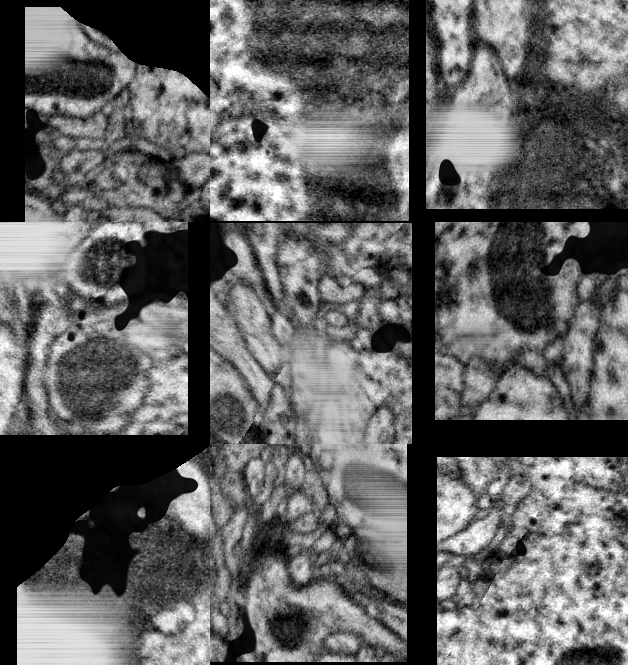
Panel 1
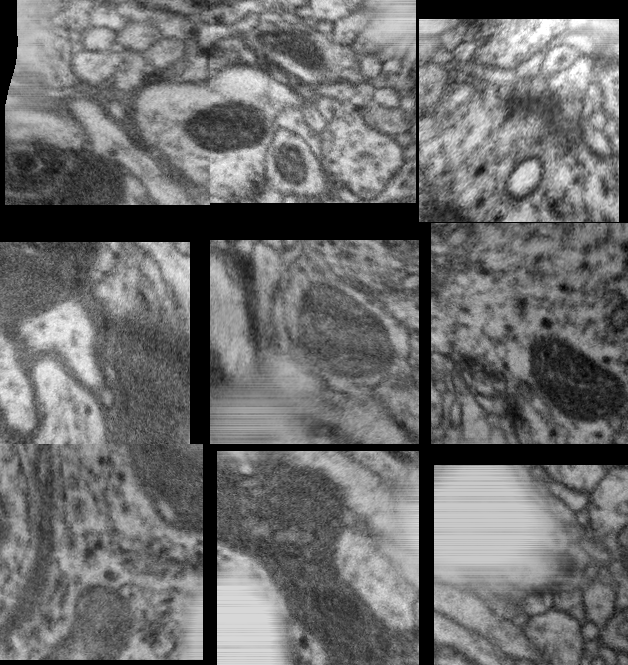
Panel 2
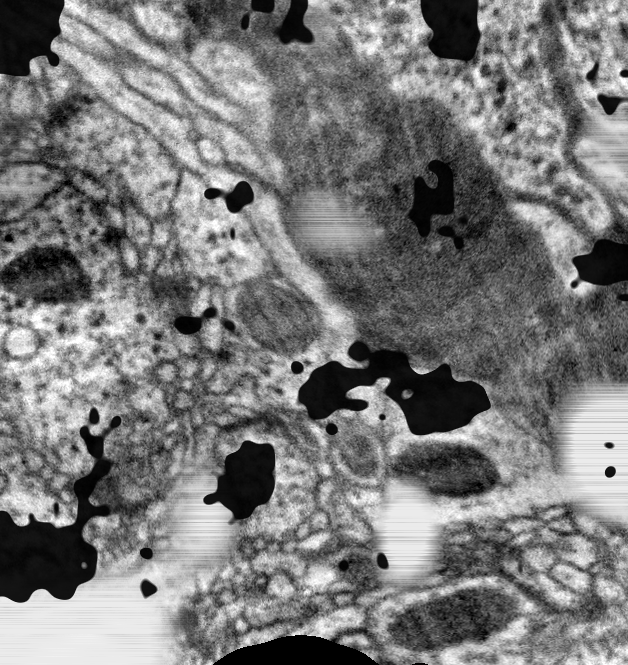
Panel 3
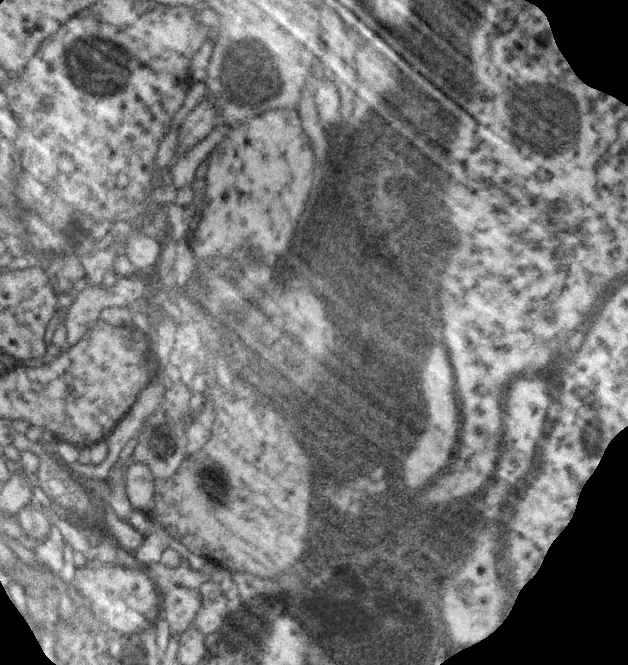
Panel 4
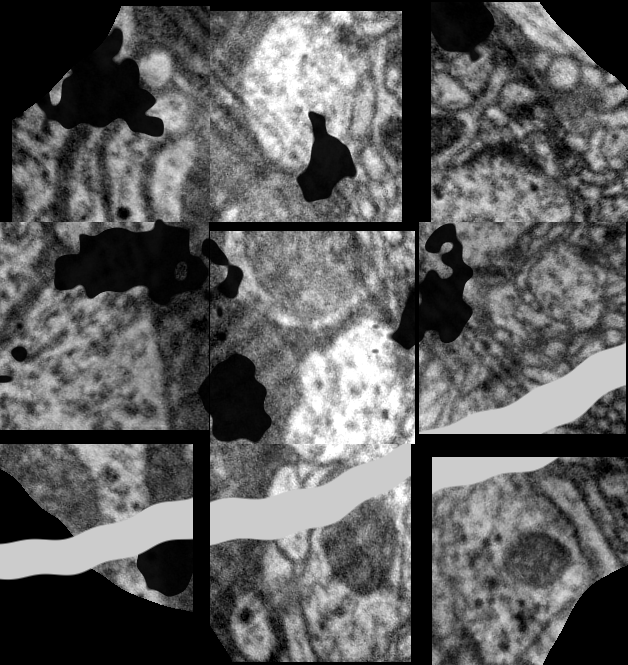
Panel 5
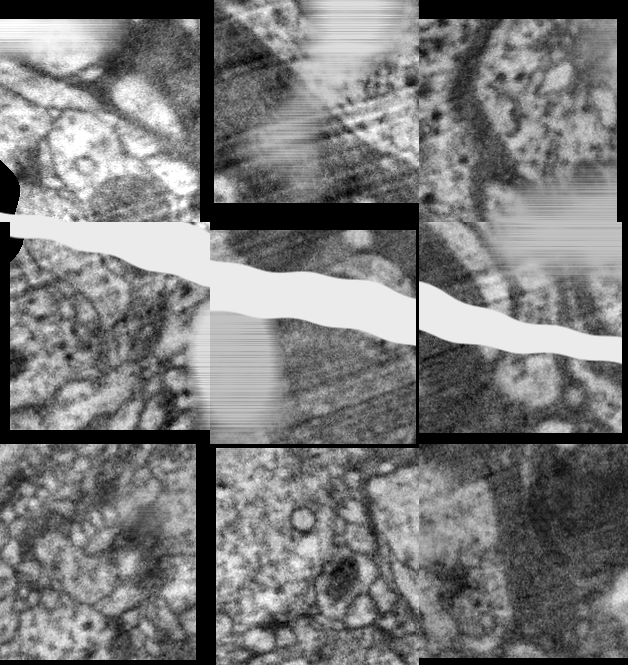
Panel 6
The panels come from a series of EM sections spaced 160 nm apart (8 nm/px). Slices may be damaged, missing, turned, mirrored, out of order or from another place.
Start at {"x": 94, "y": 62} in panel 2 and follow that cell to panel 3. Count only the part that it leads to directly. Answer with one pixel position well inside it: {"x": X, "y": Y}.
{"x": 579, "y": 548}

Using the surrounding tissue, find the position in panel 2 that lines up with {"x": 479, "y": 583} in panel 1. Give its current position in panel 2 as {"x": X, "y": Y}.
{"x": 451, "y": 227}

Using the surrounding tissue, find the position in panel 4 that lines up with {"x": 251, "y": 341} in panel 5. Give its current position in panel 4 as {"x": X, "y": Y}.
{"x": 330, "y": 251}

